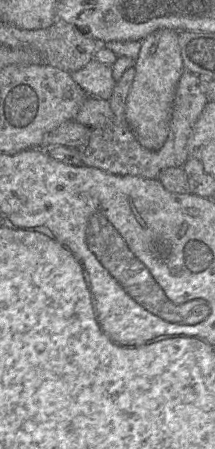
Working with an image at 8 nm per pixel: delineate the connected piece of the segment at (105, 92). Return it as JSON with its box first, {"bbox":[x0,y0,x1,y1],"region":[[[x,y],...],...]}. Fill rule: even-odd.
{"bbox":[70,58,117,100],"region":[[[96,58],[70,75],[88,96],[105,100],[110,99],[117,82],[113,78],[112,65],[103,64]]]}

